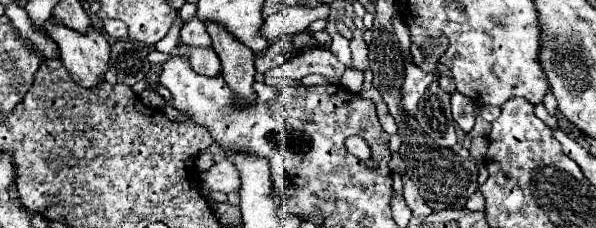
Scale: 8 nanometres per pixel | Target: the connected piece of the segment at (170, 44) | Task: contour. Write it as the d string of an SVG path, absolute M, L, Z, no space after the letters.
M172 27L172 29L168 31L168 35L166 35L162 41L158 41L158 43L156 43L156 51L164 51L164 53L172 51L172 49L174 49L174 47L180 43L178 35L180 35L180 29Z

